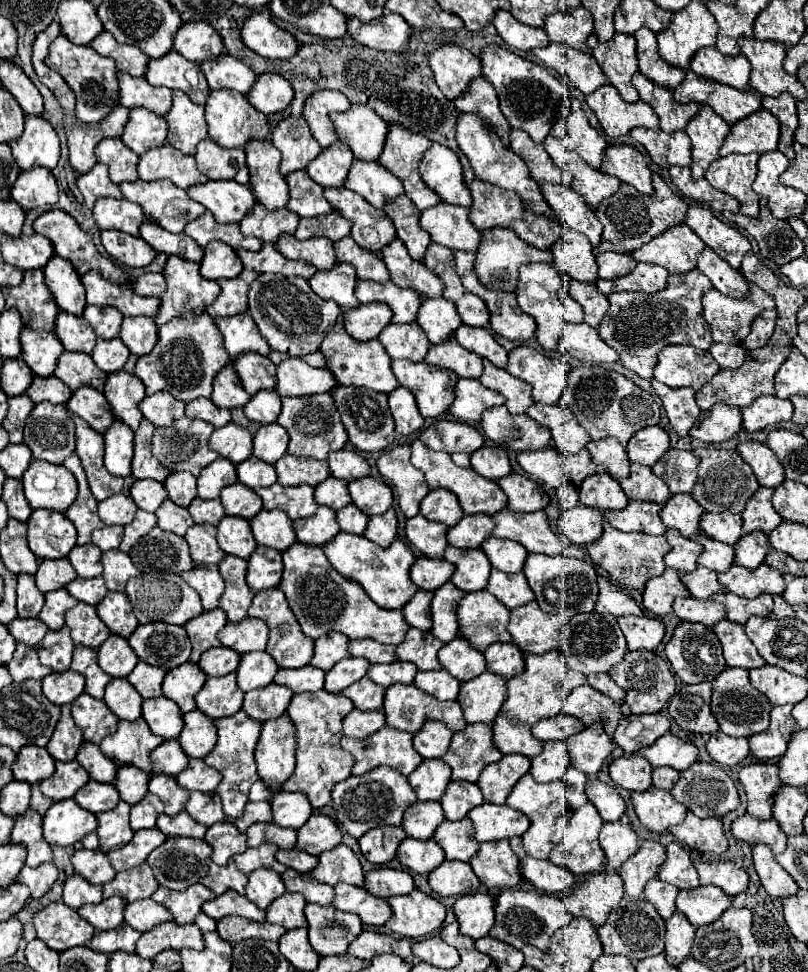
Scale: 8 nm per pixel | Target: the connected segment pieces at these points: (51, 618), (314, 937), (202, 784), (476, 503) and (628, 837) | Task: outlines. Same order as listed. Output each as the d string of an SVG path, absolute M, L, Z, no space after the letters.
M63 588L45 594L45 606L39 614L39 618L51 628L51 630L61 630L65 624L65 612L77 606L77 600Z
M307 904L305 916L309 922L309 942L319 956L345 954L347 946L361 934L361 918L337 910L335 906Z
M191 758L189 766L177 774L177 784L185 790L199 790L199 792L211 792L217 788L221 776L213 768L209 768L203 760Z
M413 440L411 448L413 448L411 464L425 474L429 488L431 488L431 490L435 490L435 488L451 490L451 492L459 498L461 508L463 508L465 514L479 514L479 512L483 512L483 514L491 514L491 516L493 516L495 512L499 512L499 510L505 508L507 496L505 496L505 492L499 488L497 482L477 476L477 472L471 470L471 468L459 468L459 466L455 466L453 460L451 460L451 456L449 456L447 452L431 452L431 450L429 450L427 446L423 446L419 440Z
M605 822L599 834L601 848L605 850L607 856L607 868L619 870L621 864L633 856L639 848L639 838L631 830L629 824L623 822Z

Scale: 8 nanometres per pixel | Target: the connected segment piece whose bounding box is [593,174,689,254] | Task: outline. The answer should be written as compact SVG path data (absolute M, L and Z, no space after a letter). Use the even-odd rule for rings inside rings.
M653 174L651 178L653 178L653 190L655 190L651 196L643 196L633 186L621 184L613 196L603 200L603 204L599 204L599 208L595 208L595 214L603 224L603 236L601 236L601 242L593 248L593 254L605 252L605 250L629 254L629 252L641 248L643 244L647 244L649 240L653 240L655 236L659 236L661 232L665 232L669 226L683 222L685 212L689 208L687 202L683 202L679 196L675 196L673 190L663 182L663 178L659 174Z

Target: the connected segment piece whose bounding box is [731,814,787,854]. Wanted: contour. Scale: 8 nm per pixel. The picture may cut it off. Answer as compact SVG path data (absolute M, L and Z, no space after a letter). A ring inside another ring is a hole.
M743 814L739 818L733 820L733 836L741 838L749 844L767 844L773 854L781 854L785 850L787 844L787 836L785 832L779 828L779 824L771 818L771 820L759 820L753 818L749 814Z

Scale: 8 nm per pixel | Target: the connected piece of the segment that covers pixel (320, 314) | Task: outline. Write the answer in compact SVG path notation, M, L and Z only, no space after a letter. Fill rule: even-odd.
M259 274L249 288L249 314L273 350L303 358L319 350L323 336L333 328L337 316L341 314L341 308L333 300L319 298L311 290L309 282L301 276L285 278L279 274Z

